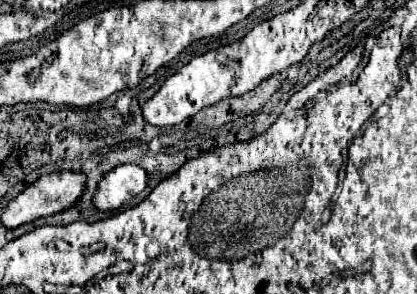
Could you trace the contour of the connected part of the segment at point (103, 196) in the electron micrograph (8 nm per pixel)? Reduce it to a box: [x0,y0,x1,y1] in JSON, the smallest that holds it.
[92,165,146,211]

